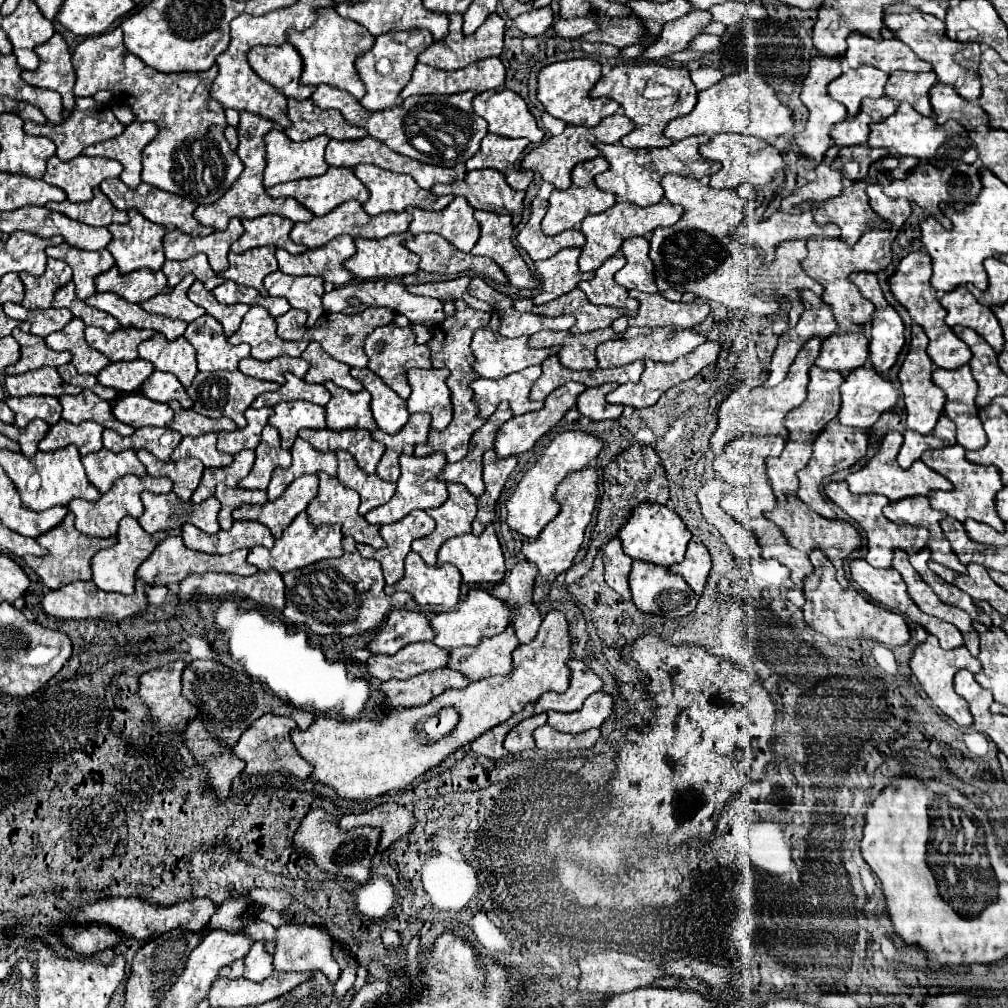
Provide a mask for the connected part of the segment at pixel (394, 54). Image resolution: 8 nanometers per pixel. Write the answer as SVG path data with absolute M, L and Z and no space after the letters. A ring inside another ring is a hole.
M421 28L389 30L381 36L375 36L373 48L361 54L361 58L357 58L357 74L367 90L365 98L359 100L361 106L371 112L397 106L399 92L405 88L405 82L409 82L411 70L417 64L417 54L427 46L431 46L431 42L433 42L433 36L429 34L429 30L421 30Z

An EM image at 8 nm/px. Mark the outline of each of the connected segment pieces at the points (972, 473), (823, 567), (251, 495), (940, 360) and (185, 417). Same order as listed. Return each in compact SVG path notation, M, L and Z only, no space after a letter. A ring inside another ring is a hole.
M955 444L955 446L947 446L947 448L941 448L941 450L927 450L921 460L933 468L935 472L943 474L951 484L953 484L953 490L951 492L943 492L943 490L933 490L929 492L929 502L935 510L941 510L949 516L953 516L955 520L959 522L965 522L967 518L971 520L977 520L977 522L983 522L983 524L989 524L991 528L995 528L997 532L1005 530L1005 524L1003 520L997 516L995 512L995 496L997 492L1003 488L1001 484L1001 476L999 476L999 470L993 468L993 466L979 466L979 464L971 464L967 458L965 458L965 450Z
M813 550L809 554L811 564L815 566L815 576L819 580L807 580L805 584L805 622L823 634L825 638L849 638L849 640L871 640L877 644L885 644L889 648L893 646L905 646L911 640L911 630L907 620L901 614L889 612L867 598L863 598L853 588L843 590L843 586L835 580L835 568L825 558L823 552Z
M219 484L215 490L215 498L221 502L221 512L219 512L219 526L221 530L229 530L233 524L231 512L233 508L241 504L265 504L267 494L263 490L243 490L239 486L229 488L225 484Z
M917 250L917 252L911 252L907 254L895 274L889 278L889 286L891 286L891 292L893 296L899 300L901 306L907 308L907 312L911 314L911 318L925 330L925 334L929 336L929 356L931 360L939 366L939 368L947 368L947 370L955 370L963 364L967 364L971 360L971 350L969 346L957 338L953 334L953 330L945 324L945 308L939 304L937 300L937 294L933 290L933 286L929 284L929 278L931 278L931 258L929 254L925 254L923 250Z
M175 400L169 402L169 406L173 408L175 416L173 422L169 424L171 430L179 432L181 436L201 436L207 432L221 432L221 430L237 430L237 424L233 424L229 418L219 418L219 420L211 420L205 418L193 410L185 410L181 408Z

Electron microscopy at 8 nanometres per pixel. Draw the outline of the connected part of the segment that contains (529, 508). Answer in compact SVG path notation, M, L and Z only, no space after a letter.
M569 430L569 432L557 434L551 440L551 444L547 446L547 450L543 452L543 456L533 464L533 468L529 468L525 472L525 476L517 484L513 496L507 500L509 528L523 534L529 540L535 540L541 534L541 530L559 514L559 504L553 498L557 486L565 480L567 474L583 470L593 458L597 458L601 448L603 448L603 440L589 432Z

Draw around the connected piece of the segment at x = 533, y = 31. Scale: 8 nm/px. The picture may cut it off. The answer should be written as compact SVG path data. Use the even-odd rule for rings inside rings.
M549 6L545 8L537 8L537 10L531 10L531 12L525 12L525 14L519 14L515 18L515 24L517 28L525 34L525 36L541 36L545 34L545 30L553 24L553 12Z

